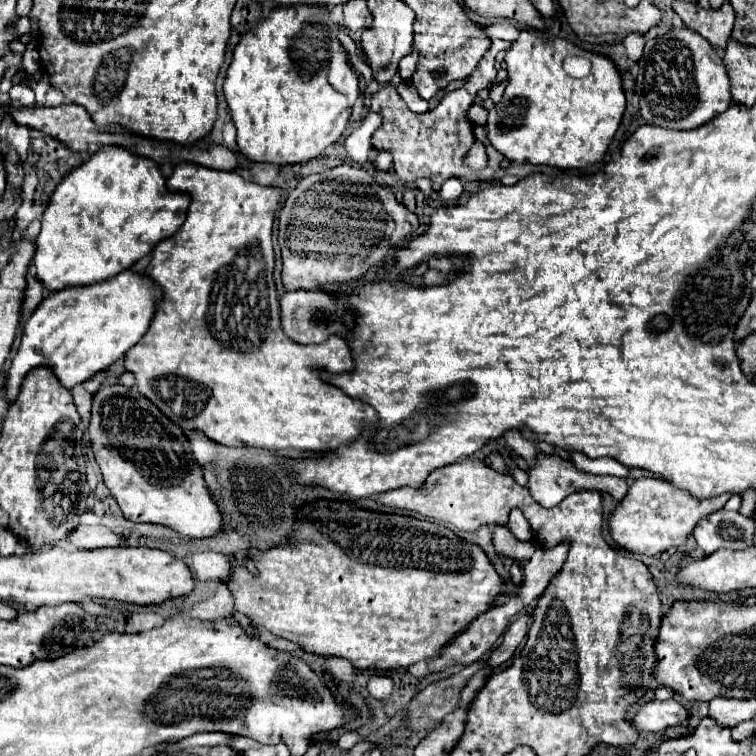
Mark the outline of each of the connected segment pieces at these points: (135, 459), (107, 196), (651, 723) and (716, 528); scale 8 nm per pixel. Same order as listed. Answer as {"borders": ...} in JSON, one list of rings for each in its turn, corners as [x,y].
{"borders":[[[[107,385],[101,387],[93,395],[91,407],[91,447],[95,459],[101,467],[105,485],[109,487],[111,495],[117,499],[123,515],[131,521],[143,523],[161,523],[173,527],[185,537],[205,539],[213,537],[221,527],[221,511],[211,499],[211,493],[203,481],[203,471],[195,463],[185,443],[185,433],[179,425],[169,421],[145,395],[141,395],[135,387],[125,385]]],[[[101,147],[89,161],[65,175],[51,195],[43,213],[41,233],[35,241],[33,265],[37,269],[37,279],[49,291],[59,291],[71,285],[91,285],[115,277],[153,251],[159,239],[167,239],[167,235],[175,233],[187,217],[189,203],[189,193],[169,191],[161,167],[155,161],[133,155],[125,147]]],[[[667,699],[667,701],[649,701],[639,705],[633,725],[639,731],[663,731],[671,725],[679,725],[685,717],[689,715],[689,711],[675,699]]],[[[723,509],[699,521],[693,537],[707,555],[715,553],[717,549],[747,549],[753,547],[755,519]]]]}

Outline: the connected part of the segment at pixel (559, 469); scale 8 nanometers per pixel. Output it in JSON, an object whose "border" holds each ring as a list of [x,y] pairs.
{"border":[[[537,453],[537,455],[535,455],[535,465],[529,465],[527,475],[529,475],[529,485],[527,485],[527,487],[529,487],[531,495],[537,499],[537,503],[543,503],[543,507],[555,507],[563,497],[575,493],[577,489],[607,491],[607,493],[611,493],[617,501],[623,501],[623,497],[627,495],[627,489],[629,489],[629,485],[627,485],[625,479],[583,473],[583,471],[577,471],[571,463],[567,463],[567,461],[561,459],[559,455],[547,455],[547,453]]]}

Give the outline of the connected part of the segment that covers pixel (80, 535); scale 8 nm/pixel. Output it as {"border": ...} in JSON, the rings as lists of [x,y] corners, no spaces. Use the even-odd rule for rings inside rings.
{"border":[[[77,527],[67,539],[69,545],[75,545],[77,549],[99,549],[99,547],[115,547],[119,545],[119,537],[107,529],[107,527]]]}

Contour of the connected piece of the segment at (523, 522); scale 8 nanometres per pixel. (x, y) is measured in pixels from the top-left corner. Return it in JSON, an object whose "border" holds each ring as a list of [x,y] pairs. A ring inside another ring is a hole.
{"border":[[[513,509],[511,511],[511,515],[509,515],[509,519],[511,519],[511,533],[519,539],[519,541],[531,541],[531,531],[529,531],[529,527],[527,527],[527,519],[523,517],[523,513],[519,511],[519,509]]]}

